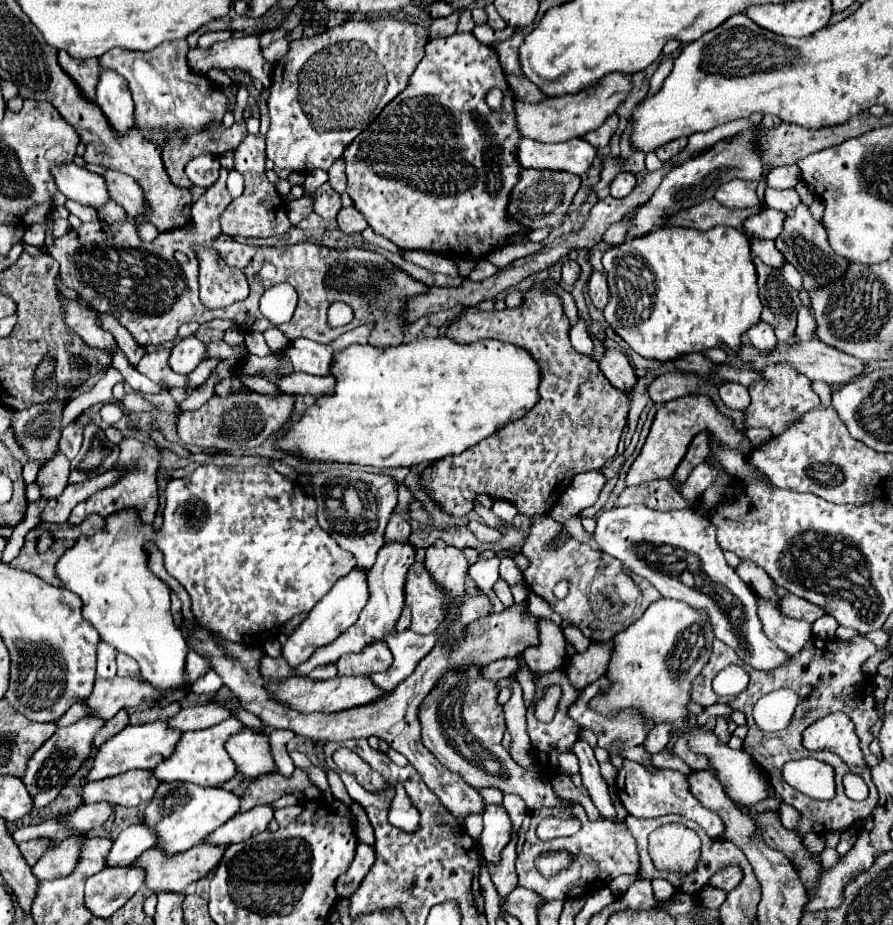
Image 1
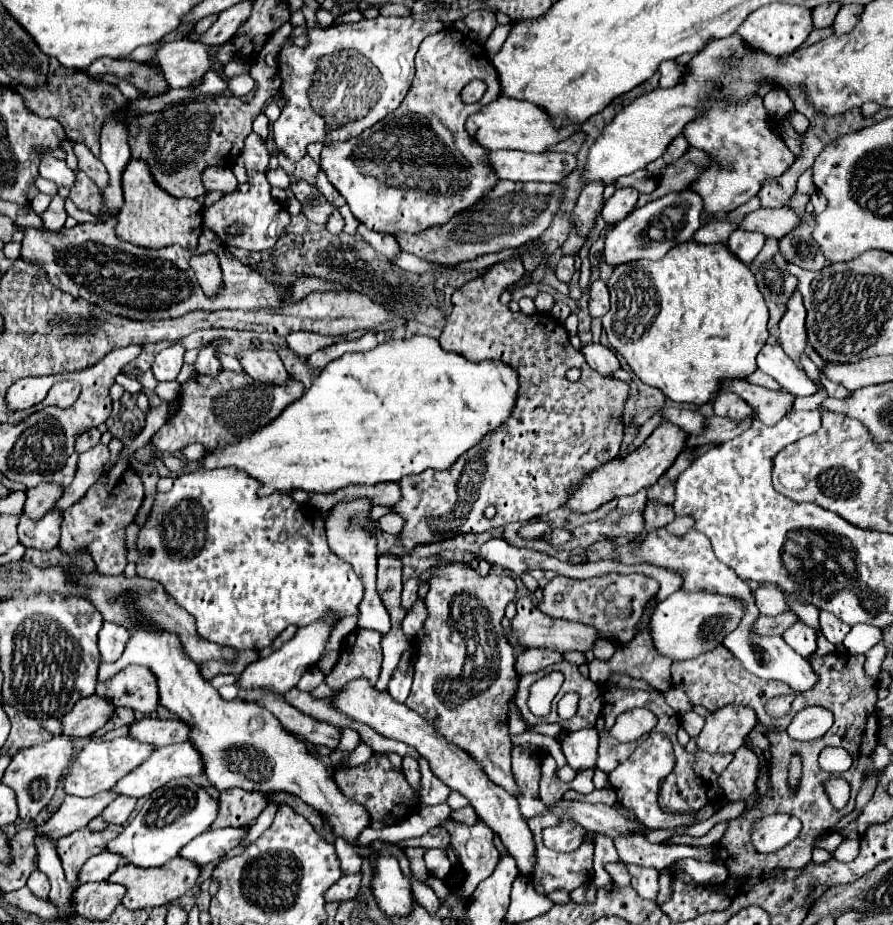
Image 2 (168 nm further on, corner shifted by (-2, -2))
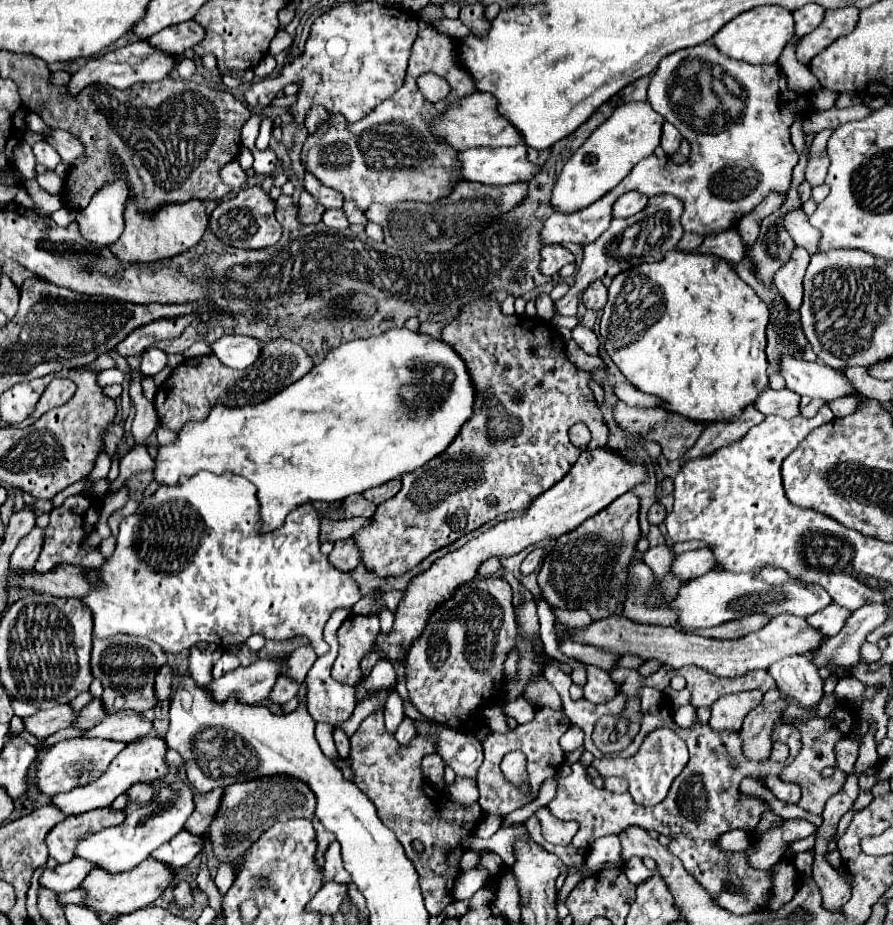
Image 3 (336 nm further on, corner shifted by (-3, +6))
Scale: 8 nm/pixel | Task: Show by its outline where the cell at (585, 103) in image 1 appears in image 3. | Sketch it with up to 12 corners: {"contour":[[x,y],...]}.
{"contour":[[492,94],[452,102],[434,136],[460,152],[524,144]]}

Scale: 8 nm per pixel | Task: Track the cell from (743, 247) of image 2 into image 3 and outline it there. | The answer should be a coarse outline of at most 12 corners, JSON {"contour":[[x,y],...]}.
{"contour":[[736,228],[706,236],[698,252],[738,264],[746,246]]}

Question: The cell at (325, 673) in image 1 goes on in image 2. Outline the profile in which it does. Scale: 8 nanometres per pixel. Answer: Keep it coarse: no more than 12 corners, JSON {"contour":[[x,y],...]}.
{"contour":[[311,668],[297,682],[297,690],[311,692],[325,676]]}

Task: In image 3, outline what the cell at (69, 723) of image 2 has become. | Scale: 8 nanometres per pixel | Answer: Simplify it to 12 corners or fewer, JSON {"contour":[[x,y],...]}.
{"contour":[[72,704],[24,718],[32,736],[48,738],[70,728],[80,712]]}

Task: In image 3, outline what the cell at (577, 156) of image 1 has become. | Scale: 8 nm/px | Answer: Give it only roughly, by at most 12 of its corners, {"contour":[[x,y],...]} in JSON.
{"contour":[[524,144],[460,152],[462,178],[528,182],[538,174]]}

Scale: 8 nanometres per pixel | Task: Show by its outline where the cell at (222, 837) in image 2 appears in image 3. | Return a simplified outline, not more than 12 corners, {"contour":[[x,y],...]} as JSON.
{"contour":[[182,830],[154,850],[154,858],[182,868],[204,850],[208,838]]}

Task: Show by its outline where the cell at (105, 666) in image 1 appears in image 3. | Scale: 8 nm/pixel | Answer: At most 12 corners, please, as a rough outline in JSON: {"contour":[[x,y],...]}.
{"contour":[[198,472],[90,570],[94,636],[166,654],[302,634],[362,598],[320,516],[262,532],[242,476]]}

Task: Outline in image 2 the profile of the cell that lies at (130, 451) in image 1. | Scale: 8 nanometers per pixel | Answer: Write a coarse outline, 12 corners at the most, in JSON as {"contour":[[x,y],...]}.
{"contour":[[127,460],[63,512],[59,548],[123,574],[143,502]]}

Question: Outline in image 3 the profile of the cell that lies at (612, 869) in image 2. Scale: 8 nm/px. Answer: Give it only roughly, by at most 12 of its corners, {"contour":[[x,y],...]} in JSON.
{"contour":[[618,836],[594,842],[586,860],[588,874],[604,864],[622,864]]}

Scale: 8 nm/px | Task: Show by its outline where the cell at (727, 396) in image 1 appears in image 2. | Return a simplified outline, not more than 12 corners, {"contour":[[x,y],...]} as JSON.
{"contour":[[721,392],[713,402],[715,416],[743,422],[751,406],[731,392]]}

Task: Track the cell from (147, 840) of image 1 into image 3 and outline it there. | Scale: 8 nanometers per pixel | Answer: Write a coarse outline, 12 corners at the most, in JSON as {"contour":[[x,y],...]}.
{"contour":[[72,858],[54,870],[44,870],[40,884],[56,894],[82,884],[90,866],[84,858]]}

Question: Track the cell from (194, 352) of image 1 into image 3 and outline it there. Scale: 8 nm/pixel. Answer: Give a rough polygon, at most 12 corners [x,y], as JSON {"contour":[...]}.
{"contour":[[152,346],[144,352],[140,372],[156,376],[168,354]]}

